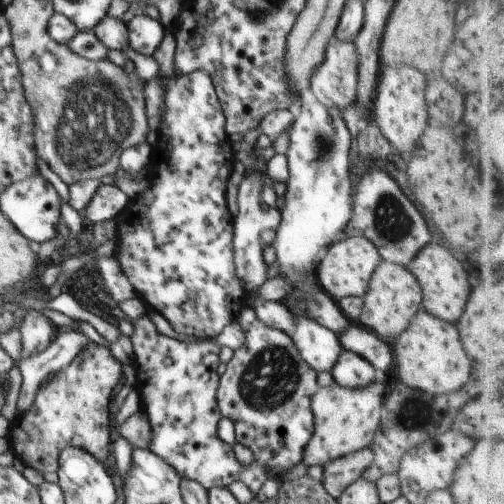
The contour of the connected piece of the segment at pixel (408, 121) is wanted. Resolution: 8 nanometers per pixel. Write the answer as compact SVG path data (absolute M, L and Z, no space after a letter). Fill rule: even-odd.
M380 65L378 86L376 87L370 119L400 154L412 152L418 138L422 136L424 128L431 123L425 101L427 84L424 76L412 66Z

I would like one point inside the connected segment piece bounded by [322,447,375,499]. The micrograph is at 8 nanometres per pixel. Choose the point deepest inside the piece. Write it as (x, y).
(338, 474)

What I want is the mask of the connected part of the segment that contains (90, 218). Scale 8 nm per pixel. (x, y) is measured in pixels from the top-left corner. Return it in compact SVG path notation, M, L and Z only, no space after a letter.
M102 185L86 207L85 220L94 225L115 219L128 206L128 202L128 196L116 185Z

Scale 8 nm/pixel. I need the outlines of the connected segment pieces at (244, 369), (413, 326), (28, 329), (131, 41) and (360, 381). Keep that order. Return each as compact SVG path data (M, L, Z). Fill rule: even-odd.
M253 307L244 308L237 323L245 332L244 342L241 344L242 348L234 351L232 360L227 362L226 372L220 375L216 402L222 417L234 422L237 442L250 448L257 463L268 468L268 476L280 484L282 480L288 481L286 472L303 461L304 449L314 432L311 400L320 390L316 383L317 372L304 362L291 337L260 322Z
M422 310L418 314L414 314L414 318L410 320L410 326L398 336L394 342L394 358L396 358L396 380L400 378L402 384L406 384L408 388L422 390L428 394L440 395L450 394L460 390L468 380L470 380L471 369L473 362L466 354L464 346L455 324L444 322L436 316L432 316L428 311Z
M29 310L22 318L19 326L22 341L22 358L28 358L31 354L42 352L50 346L55 328L54 322L43 312Z
M133 13L126 18L128 44L135 52L152 56L164 40L166 28L159 20L142 13Z
M346 349L340 353L331 374L336 383L351 389L364 388L382 378L370 362Z

